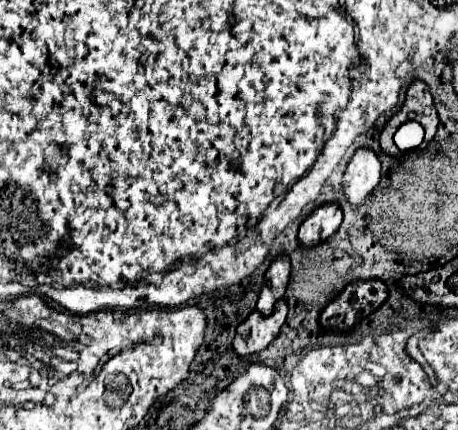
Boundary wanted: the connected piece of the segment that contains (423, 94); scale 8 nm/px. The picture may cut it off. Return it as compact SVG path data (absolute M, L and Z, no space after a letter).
M415 80L411 84L411 88L407 90L407 100L405 100L403 108L385 124L385 128L381 132L381 150L385 154L389 154L389 156L399 154L397 146L393 144L393 134L401 124L405 124L409 120L415 120L425 128L425 142L429 142L435 136L439 118L437 118L435 106L433 106L433 98L429 94L429 86L421 80Z

